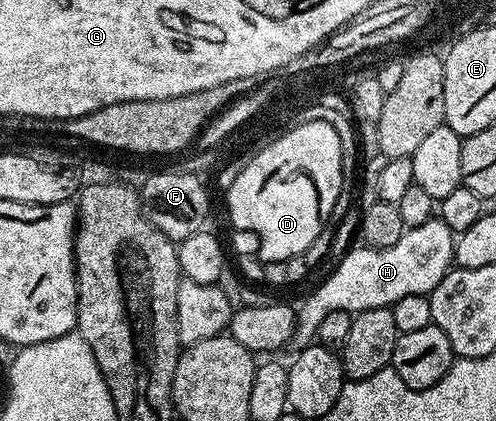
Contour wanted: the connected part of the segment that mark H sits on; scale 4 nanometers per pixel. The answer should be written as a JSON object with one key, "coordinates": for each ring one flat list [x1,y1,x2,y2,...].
{"coordinates":[[432,218,421,222,421,226,403,231,394,246,369,248,358,246,347,252,339,260,339,265,324,278,307,296,303,305,298,305,295,318,296,349,309,348,315,340,317,326,333,310,345,310,352,314,373,310,374,308,391,308,409,295,427,296,445,278,455,259,456,237,445,226,445,222]]}

